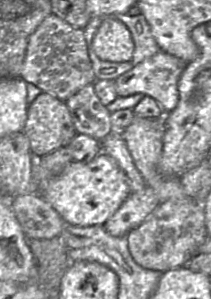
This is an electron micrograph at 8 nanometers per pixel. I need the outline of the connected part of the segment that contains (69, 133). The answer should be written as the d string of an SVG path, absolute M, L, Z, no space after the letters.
M43 91L28 106L23 132L29 139L30 150L35 158L67 146L77 134L66 102Z

